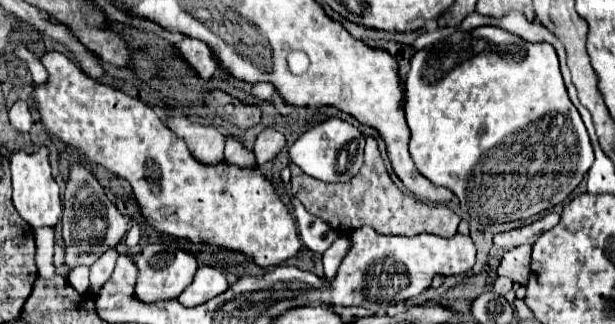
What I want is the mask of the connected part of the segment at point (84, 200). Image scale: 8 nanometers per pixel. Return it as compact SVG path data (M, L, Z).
M80 164L70 166L68 184L64 190L64 212L62 212L62 240L64 240L64 264L68 272L76 266L92 266L106 250L116 248L122 236L128 232L130 218L120 214L118 208L106 198L104 188L98 184L94 174Z

